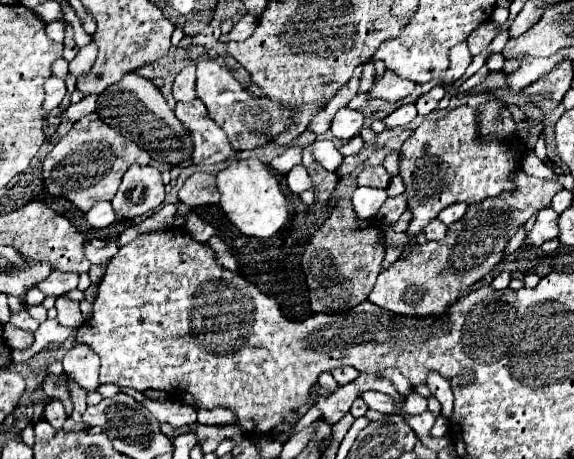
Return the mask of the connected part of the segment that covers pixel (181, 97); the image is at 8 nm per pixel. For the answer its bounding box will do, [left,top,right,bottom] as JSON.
[173,65,195,101]

